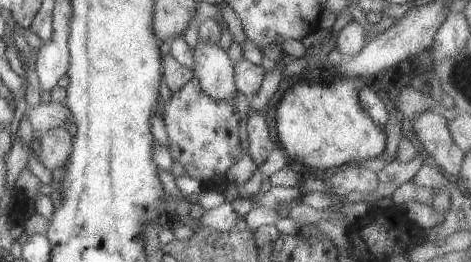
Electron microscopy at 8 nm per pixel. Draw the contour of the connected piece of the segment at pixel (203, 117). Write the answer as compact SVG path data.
M195 75L179 91L171 93L170 100L165 102L165 115L162 118L173 161L183 165L185 176L199 180L207 188L211 187L216 177L225 176L243 153L239 141L241 117L237 107L233 101L217 101L205 93Z

